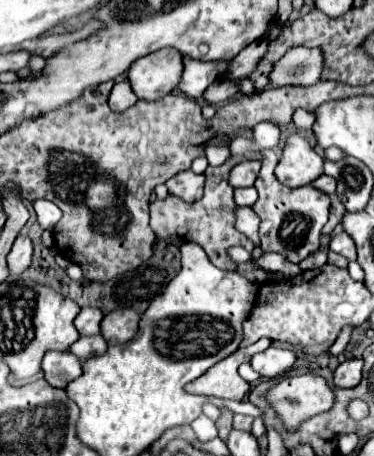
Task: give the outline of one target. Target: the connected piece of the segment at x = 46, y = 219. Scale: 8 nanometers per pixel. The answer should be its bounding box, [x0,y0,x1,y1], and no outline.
[34,200,62,230]

